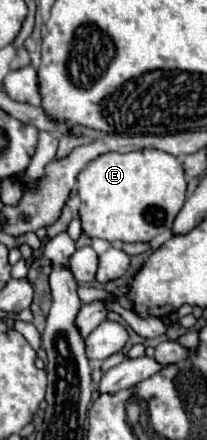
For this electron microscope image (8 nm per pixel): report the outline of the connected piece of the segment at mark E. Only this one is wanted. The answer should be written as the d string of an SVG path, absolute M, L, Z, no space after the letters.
M137 150L137 152L107 152L91 160L77 176L77 190L81 198L81 224L83 232L91 238L119 240L119 242L151 242L155 236L171 230L171 224L185 202L185 172L173 154L161 150Z

